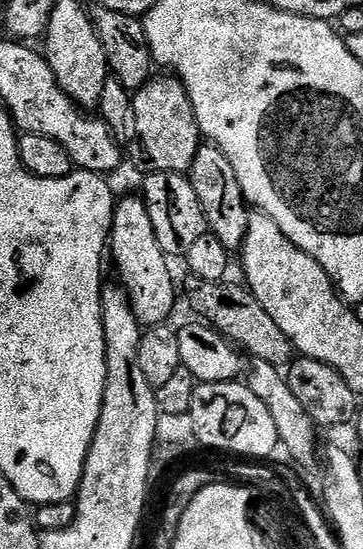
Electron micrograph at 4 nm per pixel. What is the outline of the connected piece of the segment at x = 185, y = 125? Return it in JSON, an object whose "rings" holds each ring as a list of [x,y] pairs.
{"rings":[[[174,76],[168,78],[152,77],[151,81],[144,84],[140,90],[133,94],[133,113],[137,115],[137,136],[130,143],[129,154],[135,157],[135,166],[143,170],[144,175],[157,172],[173,172],[174,174],[187,174],[191,169],[193,160],[197,156],[201,145],[201,135],[197,116],[193,112],[193,104],[187,95],[187,89],[183,83]]]}

